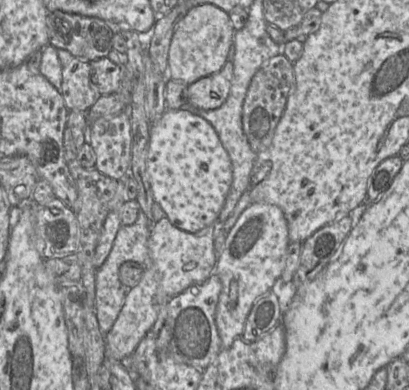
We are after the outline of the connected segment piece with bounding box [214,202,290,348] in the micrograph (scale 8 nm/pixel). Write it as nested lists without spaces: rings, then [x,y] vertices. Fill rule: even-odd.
[[[252,202],[227,233],[214,271],[222,284],[215,316],[222,348],[241,337],[251,307],[280,278],[289,244],[286,218],[278,206],[269,203]]]

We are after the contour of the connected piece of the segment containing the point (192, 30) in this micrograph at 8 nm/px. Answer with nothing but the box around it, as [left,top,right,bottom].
[168,4,234,85]

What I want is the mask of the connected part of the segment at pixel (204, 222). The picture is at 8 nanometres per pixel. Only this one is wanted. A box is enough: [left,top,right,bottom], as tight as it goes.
[146,110,232,233]

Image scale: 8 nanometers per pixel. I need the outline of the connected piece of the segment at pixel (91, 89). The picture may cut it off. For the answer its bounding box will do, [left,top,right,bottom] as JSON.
[60,58,103,113]

